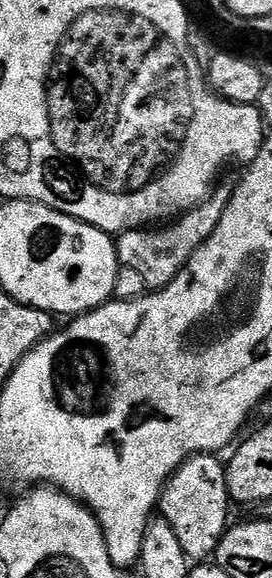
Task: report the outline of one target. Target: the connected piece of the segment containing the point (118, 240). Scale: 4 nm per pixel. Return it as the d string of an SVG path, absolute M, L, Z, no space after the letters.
M216 188L210 197L206 197L200 205L193 207L170 223L158 227L126 229L114 238L115 254L119 256L122 267L138 271L141 279L145 279L148 290L166 289L167 285L184 272L189 259L213 235L217 223L221 223L221 215L225 215L225 207L229 200L228 190Z

